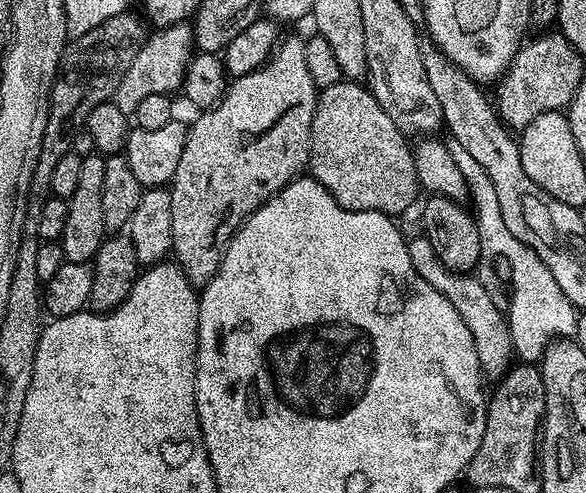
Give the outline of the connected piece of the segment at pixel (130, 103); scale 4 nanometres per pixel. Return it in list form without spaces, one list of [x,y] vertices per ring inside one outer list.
[[[183,21],[173,23],[170,27],[157,28],[142,44],[140,53],[136,53],[132,65],[128,65],[128,73],[120,77],[120,85],[114,94],[113,103],[130,117],[144,97],[151,96],[152,93],[170,95],[174,91],[177,92],[181,88],[186,66],[189,65],[194,50],[194,32],[189,22]]]

